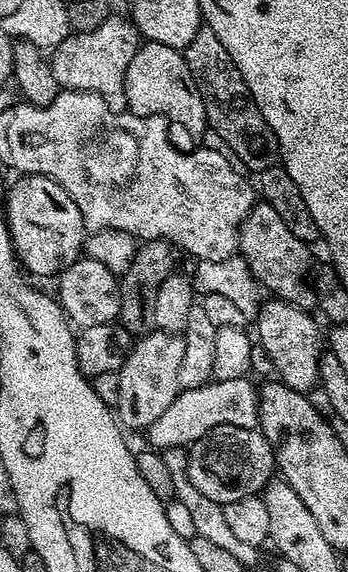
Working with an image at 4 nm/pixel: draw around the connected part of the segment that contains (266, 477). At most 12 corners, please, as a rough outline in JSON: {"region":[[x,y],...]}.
{"region":[[258,427],[191,442],[189,482],[222,505],[259,496],[277,472]]}

